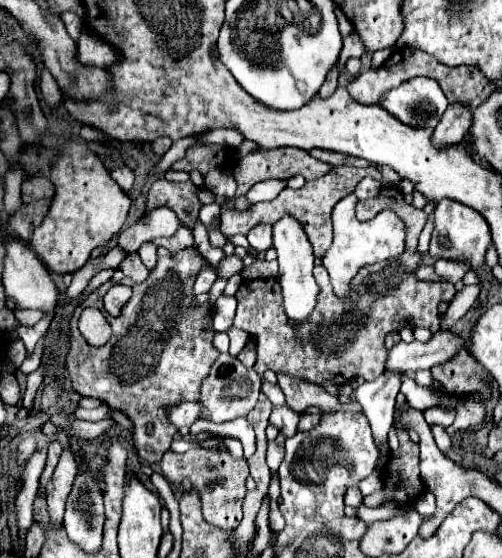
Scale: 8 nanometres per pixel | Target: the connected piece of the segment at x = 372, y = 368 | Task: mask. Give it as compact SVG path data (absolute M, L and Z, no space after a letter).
M381 187L375 197L357 201L357 217L361 221L373 219L383 209L391 209L405 223L405 251L395 259L359 271L353 283L353 299L349 303L343 303L333 295L325 267L317 265L315 279L321 287L319 307L315 309L315 315L311 315L311 323L303 327L303 339L295 339L295 331L291 331L291 323L287 323L277 279L251 279L239 287L235 295L239 305L233 327L247 331L257 341L257 361L253 369L261 377L267 369L271 369L317 385L325 381L343 385L353 377L375 381L383 373L383 361L387 359L387 349L383 345L387 333L405 327L427 327L431 333L439 331L437 305L441 301L449 301L455 295L455 287L451 283L423 283L415 279L415 269L421 259L417 251L417 237L427 223L427 215L423 209L415 209L405 203L403 193L397 187Z

